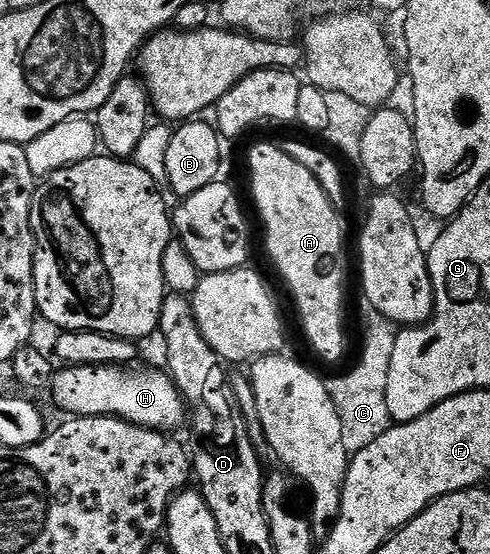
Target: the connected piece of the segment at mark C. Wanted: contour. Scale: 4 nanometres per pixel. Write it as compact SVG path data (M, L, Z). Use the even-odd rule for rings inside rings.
M362 300L360 306L367 329L359 363L343 377L328 378L325 385L328 396L335 401L336 409L339 411L342 422L343 449L346 449L351 457L367 448L372 441L381 437L387 429L393 426L390 410L387 407L386 387L398 330L370 302Z

